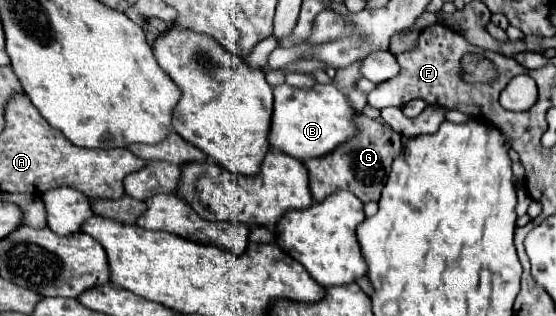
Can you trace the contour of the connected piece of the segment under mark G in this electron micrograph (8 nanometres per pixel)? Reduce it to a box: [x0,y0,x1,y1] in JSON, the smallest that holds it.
[303,115,401,203]

